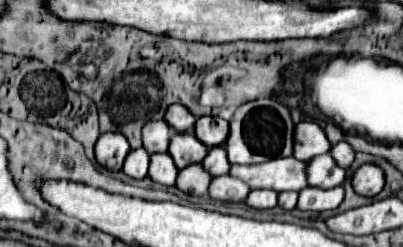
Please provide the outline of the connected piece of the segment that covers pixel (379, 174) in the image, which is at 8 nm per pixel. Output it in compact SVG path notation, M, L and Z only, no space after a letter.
M364 164L360 166L356 172L354 172L354 178L352 178L352 186L358 194L362 196L376 196L386 184L386 178L384 178L384 172L380 166L376 164Z

